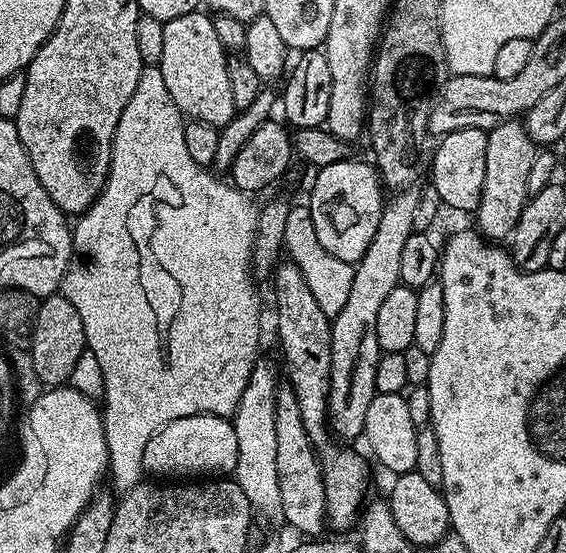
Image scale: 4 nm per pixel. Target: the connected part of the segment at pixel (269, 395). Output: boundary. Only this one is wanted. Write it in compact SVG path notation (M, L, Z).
M256 360L241 399L231 416L237 438L237 463L233 479L249 499L252 512L256 516L261 515L264 522L282 524L284 511L277 482L276 391L279 379L274 367L263 360Z

